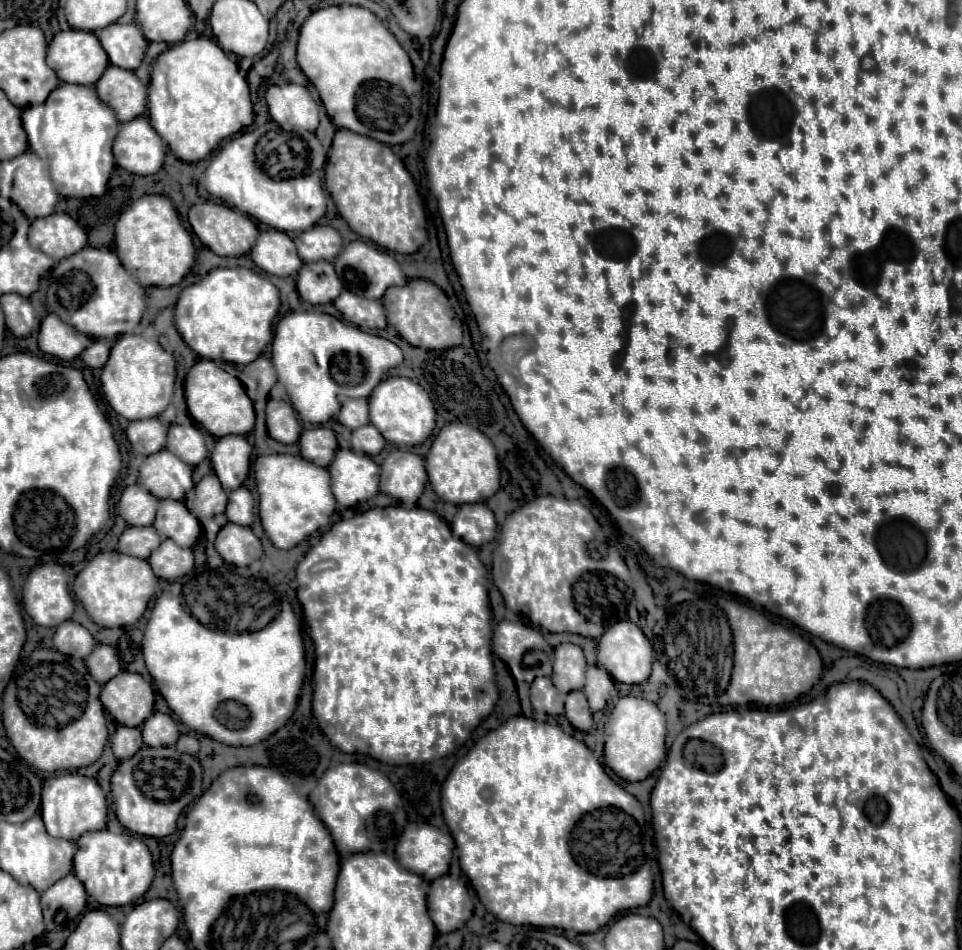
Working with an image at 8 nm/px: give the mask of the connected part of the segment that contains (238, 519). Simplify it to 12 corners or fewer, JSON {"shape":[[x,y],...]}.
{"shape":[[245,486],[229,494],[225,514],[233,524],[251,526],[253,502]]}

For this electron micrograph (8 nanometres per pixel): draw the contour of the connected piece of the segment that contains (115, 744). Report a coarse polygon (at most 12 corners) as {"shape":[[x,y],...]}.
{"shape":[[117,726],[111,738],[119,760],[143,746],[139,728]]}

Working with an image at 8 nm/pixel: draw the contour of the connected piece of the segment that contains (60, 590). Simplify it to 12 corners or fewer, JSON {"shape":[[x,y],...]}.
{"shape":[[60,564],[34,567],[23,606],[39,626],[69,620],[75,602]]}

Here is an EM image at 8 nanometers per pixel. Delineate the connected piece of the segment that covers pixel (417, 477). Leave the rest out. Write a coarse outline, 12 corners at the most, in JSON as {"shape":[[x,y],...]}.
{"shape":[[393,450],[381,464],[379,490],[415,504],[427,472],[421,456]]}

